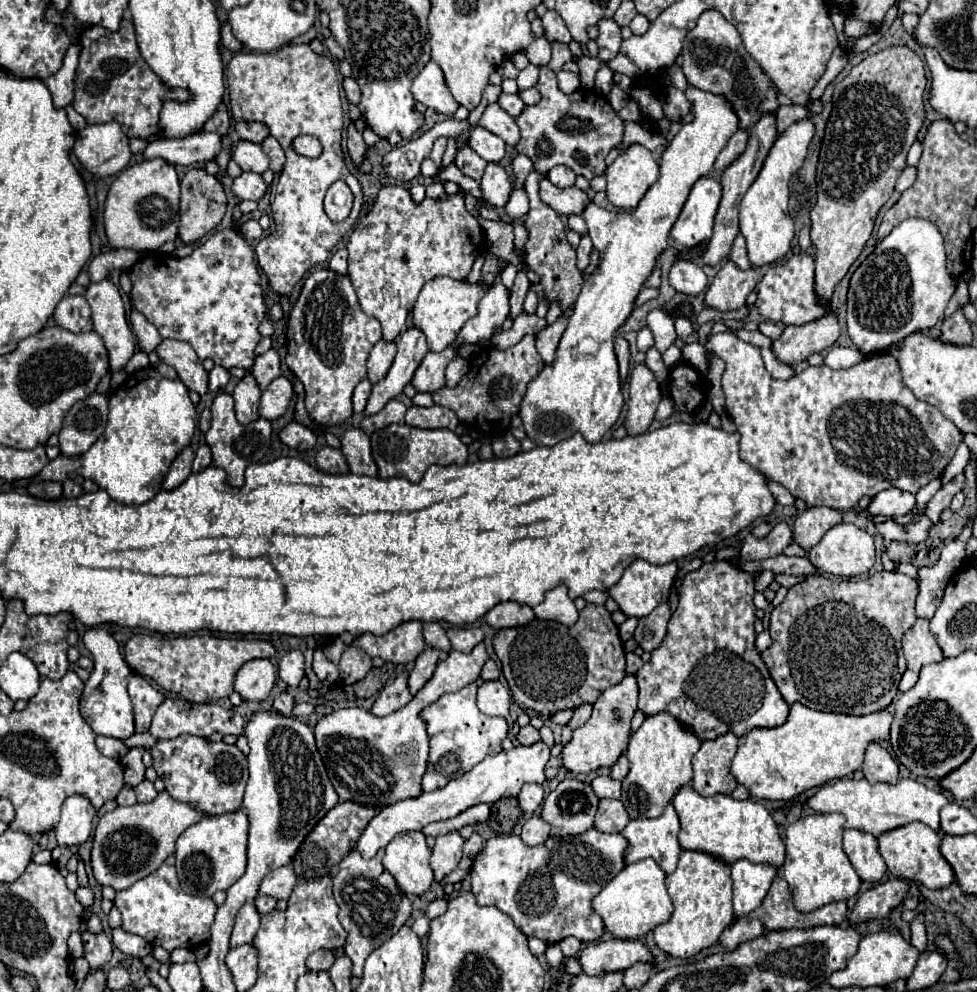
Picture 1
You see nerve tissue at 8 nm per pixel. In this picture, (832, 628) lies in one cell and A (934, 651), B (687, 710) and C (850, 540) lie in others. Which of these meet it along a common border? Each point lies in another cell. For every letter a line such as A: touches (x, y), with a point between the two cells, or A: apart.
A: touches (901, 643)
B: touches (773, 680)
C: touches (840, 576)

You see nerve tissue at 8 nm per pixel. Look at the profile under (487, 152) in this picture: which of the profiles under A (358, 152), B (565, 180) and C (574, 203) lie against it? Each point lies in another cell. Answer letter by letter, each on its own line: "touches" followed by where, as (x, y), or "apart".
A: apart
B: apart
C: apart

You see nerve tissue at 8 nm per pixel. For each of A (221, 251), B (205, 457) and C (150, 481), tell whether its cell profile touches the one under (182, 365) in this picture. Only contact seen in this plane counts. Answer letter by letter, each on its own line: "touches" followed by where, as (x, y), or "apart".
A: touches (187, 343)
B: apart
C: touches (183, 384)

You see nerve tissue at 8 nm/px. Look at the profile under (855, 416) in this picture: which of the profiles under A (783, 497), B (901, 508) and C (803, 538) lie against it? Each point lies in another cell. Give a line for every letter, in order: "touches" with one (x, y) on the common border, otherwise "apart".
A: touches (781, 485)
B: touches (893, 487)
C: touches (826, 506)

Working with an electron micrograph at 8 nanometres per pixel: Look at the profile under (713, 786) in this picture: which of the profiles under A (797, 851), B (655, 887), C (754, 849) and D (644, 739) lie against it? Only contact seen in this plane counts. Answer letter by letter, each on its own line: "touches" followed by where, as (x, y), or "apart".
A: apart
B: apart
C: touches (706, 795)
D: touches (691, 762)

